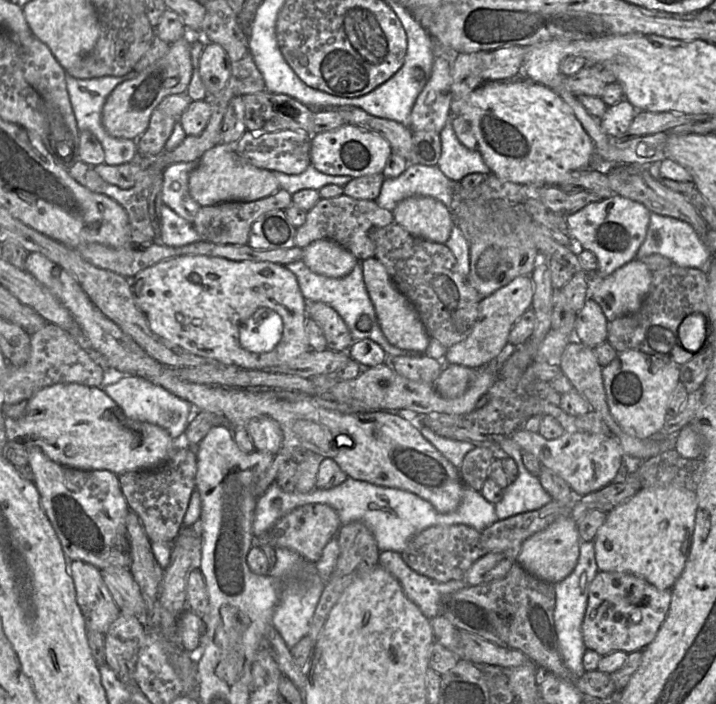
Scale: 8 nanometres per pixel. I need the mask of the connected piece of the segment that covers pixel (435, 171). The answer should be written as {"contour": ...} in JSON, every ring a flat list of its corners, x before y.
{"contour":[[409,163,405,171,396,178,386,178,381,186,380,194,374,200,381,208,393,211,397,204,405,198,412,196,430,196,445,204,452,212,452,201,459,187,459,182,449,179,438,165,423,165]]}

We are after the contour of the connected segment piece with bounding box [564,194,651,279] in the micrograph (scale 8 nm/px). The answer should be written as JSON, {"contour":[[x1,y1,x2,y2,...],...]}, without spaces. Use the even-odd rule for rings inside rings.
{"contour":[[614,194,609,198,592,202,577,212,564,214,564,219,567,222,571,240,577,241,583,249,590,250,596,255,598,268,595,278,604,279,616,269,636,259,638,249,646,238,650,215,651,212,643,204]]}

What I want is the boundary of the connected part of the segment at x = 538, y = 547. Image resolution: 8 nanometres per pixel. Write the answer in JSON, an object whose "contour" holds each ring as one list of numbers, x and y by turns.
{"contour":[[571,515,561,516,522,543,516,562,535,577,555,584,565,579,574,570,579,558,580,543,577,523]]}

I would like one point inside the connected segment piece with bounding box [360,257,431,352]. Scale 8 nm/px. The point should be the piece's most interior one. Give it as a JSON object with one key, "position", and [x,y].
{"position":[400,323]}

